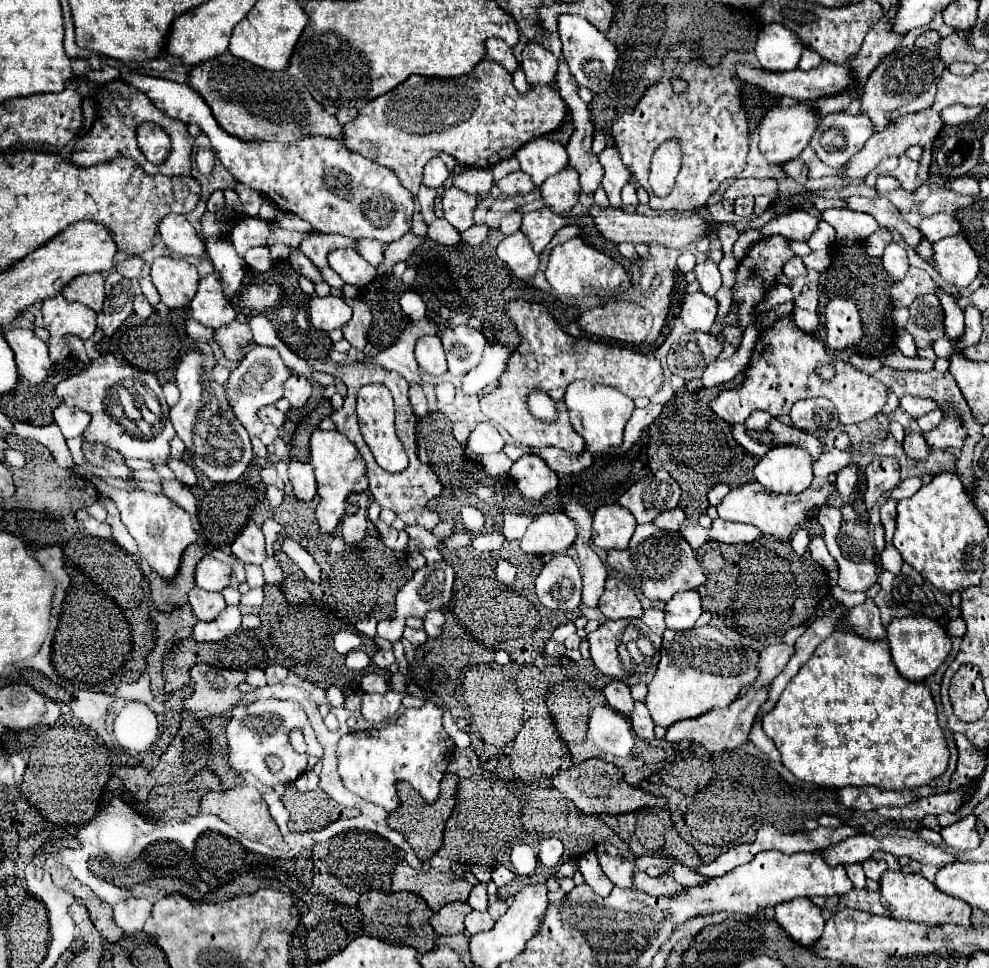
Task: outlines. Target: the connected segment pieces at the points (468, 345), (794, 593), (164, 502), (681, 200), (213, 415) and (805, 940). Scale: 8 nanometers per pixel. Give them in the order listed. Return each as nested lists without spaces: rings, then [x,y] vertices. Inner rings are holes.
[[[468,326],[448,328],[442,336],[442,346],[448,360],[448,370],[456,374],[458,370],[472,370],[480,364],[486,338]]]
[[[760,536],[752,544],[738,546],[726,546],[722,542],[710,540],[696,550],[696,558],[700,560],[708,578],[706,584],[698,588],[698,594],[702,598],[702,610],[720,618],[726,626],[738,626],[740,636],[756,640],[782,638],[790,628],[800,626],[804,618],[808,618],[830,592],[826,570],[820,564],[812,562],[812,556],[808,552],[804,556],[798,556],[792,550],[790,542],[778,542],[770,536]]]
[[[90,473],[83,477],[90,480],[100,493],[112,496],[112,500],[116,502],[116,506],[122,514],[122,522],[126,524],[130,536],[138,542],[138,548],[140,548],[142,556],[146,558],[146,562],[150,564],[150,568],[156,570],[164,578],[172,578],[178,570],[178,564],[180,564],[180,558],[182,558],[182,552],[186,550],[186,546],[190,546],[192,542],[198,540],[198,534],[192,524],[192,516],[184,508],[174,504],[170,498],[166,498],[164,494],[122,492],[105,480],[93,477]]]
[[[674,44],[668,54],[671,54],[671,51],[676,51],[674,56],[678,56],[678,60],[674,58],[670,74],[666,74],[660,82],[656,82],[650,90],[646,90],[632,112],[622,114],[612,124],[612,136],[614,136],[616,148],[620,152],[620,158],[622,158],[624,166],[628,166],[634,180],[650,194],[648,204],[654,210],[688,210],[688,212],[698,210],[708,202],[708,198],[718,190],[718,186],[724,180],[736,178],[746,168],[746,154],[748,154],[750,138],[748,138],[748,122],[746,122],[742,102],[740,102],[738,84],[736,84],[736,80],[734,80],[734,76],[728,68],[710,68],[710,66],[704,66],[704,64],[696,64],[694,48],[696,48],[694,44],[692,46],[690,44]],[[672,74],[678,74],[688,82],[688,88],[684,92],[674,92],[672,90],[672,84],[670,84]],[[670,138],[678,138],[678,142],[680,142],[682,168],[680,168],[680,174],[676,176],[676,186],[670,192],[670,196],[658,198],[648,184],[650,160],[652,160],[652,154],[656,152],[656,148]]]
[[[190,350],[182,358],[176,372],[180,400],[174,408],[170,408],[170,420],[174,424],[176,436],[186,444],[186,452],[196,470],[200,470],[212,482],[234,482],[246,472],[254,452],[248,432],[234,418],[226,402],[224,386],[212,380],[214,366],[216,360],[198,350]]]
[[[794,898],[790,902],[782,902],[776,906],[776,922],[786,930],[794,942],[800,946],[810,946],[824,928],[822,910],[806,898]]]

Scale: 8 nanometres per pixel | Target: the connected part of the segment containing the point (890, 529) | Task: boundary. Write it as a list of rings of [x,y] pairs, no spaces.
[[[886,500],[880,508],[880,522],[886,530],[886,542],[892,542],[892,536],[894,536],[894,528],[896,528],[896,506],[898,506],[898,500]]]

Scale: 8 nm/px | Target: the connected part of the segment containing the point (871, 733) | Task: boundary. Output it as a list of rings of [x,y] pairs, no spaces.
[[[846,616],[838,620],[834,632],[814,650],[814,654],[810,656],[810,660],[802,666],[802,670],[788,682],[786,690],[782,692],[780,700],[776,702],[774,710],[768,712],[764,718],[762,718],[762,730],[766,732],[766,736],[776,744],[776,748],[780,750],[782,754],[782,764],[798,778],[798,780],[804,780],[804,782],[812,782],[812,784],[818,784],[818,786],[824,786],[824,788],[844,788],[844,786],[876,786],[876,788],[882,788],[882,790],[914,790],[918,786],[924,786],[928,784],[930,780],[934,780],[936,776],[940,776],[944,770],[946,770],[946,764],[948,764],[948,758],[950,758],[950,752],[948,752],[948,746],[946,746],[946,740],[944,740],[944,734],[938,726],[938,718],[936,718],[936,706],[934,706],[934,700],[932,700],[932,694],[928,690],[928,686],[924,682],[918,682],[916,686],[908,680],[904,680],[896,666],[892,664],[892,656],[890,656],[890,648],[888,648],[888,642],[886,640],[868,640],[868,638],[862,638],[860,634],[856,632],[848,632],[846,628]]]

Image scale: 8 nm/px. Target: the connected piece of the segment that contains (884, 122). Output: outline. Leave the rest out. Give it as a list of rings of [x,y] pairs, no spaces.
[[[898,46],[892,54],[888,54],[876,68],[874,72],[868,76],[868,82],[864,84],[864,88],[860,90],[860,112],[866,114],[872,124],[874,124],[874,132],[882,132],[886,126],[894,124],[898,118],[930,108],[934,102],[934,94],[936,94],[936,84],[940,80],[940,72],[944,70],[942,62],[938,62],[938,54],[934,48],[904,48]]]

